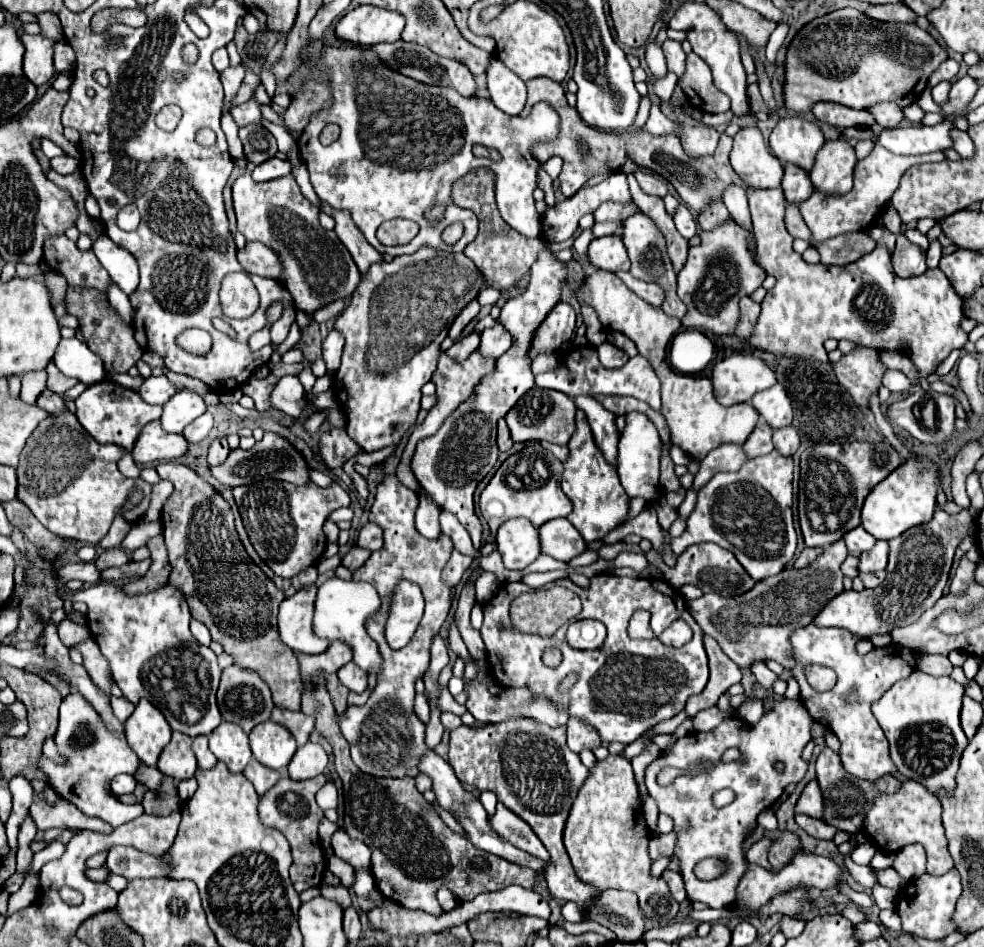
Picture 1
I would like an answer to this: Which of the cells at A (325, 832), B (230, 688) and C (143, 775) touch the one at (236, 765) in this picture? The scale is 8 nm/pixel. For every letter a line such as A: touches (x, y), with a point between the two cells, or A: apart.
A: apart
B: touches (236, 724)
C: apart

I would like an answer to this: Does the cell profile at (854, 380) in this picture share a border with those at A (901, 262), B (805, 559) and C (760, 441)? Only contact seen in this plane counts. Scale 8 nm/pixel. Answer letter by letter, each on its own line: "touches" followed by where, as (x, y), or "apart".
A: apart
B: apart
C: apart

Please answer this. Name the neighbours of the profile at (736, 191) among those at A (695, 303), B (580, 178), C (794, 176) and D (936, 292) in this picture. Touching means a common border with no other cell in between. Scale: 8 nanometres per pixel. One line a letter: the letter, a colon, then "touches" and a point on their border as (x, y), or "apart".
A: touches (740, 225)
B: touches (729, 185)
C: apart
D: touches (749, 209)

